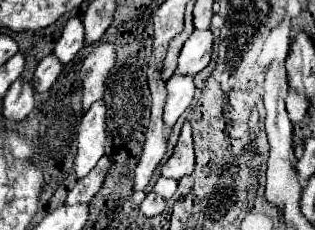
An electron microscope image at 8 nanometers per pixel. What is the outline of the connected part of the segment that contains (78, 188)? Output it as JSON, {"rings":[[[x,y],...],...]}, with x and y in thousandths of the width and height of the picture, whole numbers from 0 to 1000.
{"rings":[[[324,678],[311,696],[311,713],[267,765],[241,791],[241,809],[222,826],[216,861],[210,861],[210,887],[248,887],[248,878],[286,878],[292,852],[317,826],[343,739],[349,739],[349,713],[356,713],[356,678]]]}

